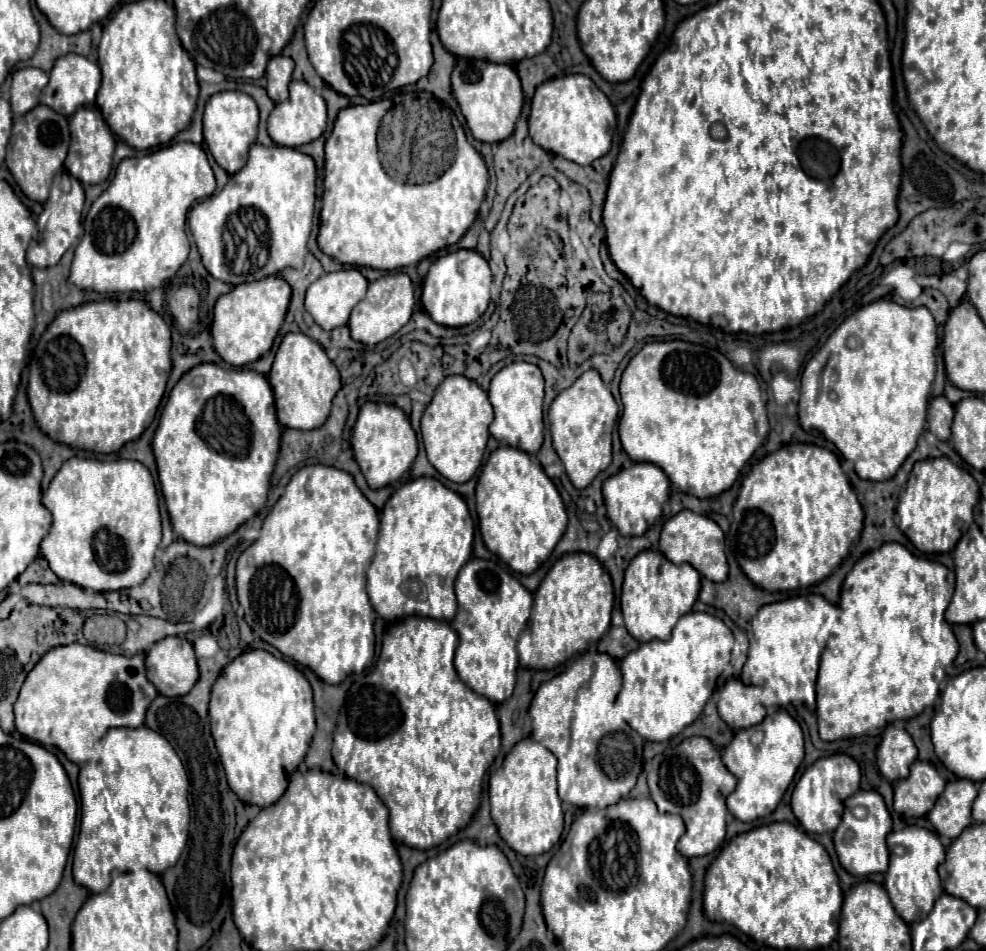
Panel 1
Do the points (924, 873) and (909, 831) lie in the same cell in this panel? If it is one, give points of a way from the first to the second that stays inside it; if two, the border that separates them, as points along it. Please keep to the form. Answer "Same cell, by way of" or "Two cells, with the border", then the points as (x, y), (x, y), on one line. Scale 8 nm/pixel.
Same cell, by way of (920, 853)

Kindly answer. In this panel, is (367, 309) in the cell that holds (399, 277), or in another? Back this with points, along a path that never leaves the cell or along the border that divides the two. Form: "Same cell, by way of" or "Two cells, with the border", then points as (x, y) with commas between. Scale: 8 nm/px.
Same cell, by way of (390, 304), (370, 308)

